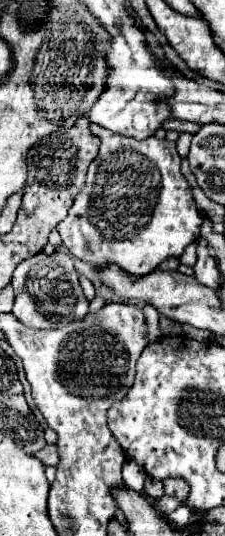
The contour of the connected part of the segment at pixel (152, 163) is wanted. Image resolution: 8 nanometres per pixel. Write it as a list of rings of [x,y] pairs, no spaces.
[[[95,124],[91,130],[101,138],[101,150],[89,166],[83,192],[75,198],[69,216],[57,226],[63,246],[93,266],[115,262],[133,276],[149,274],[169,256],[179,258],[191,242],[199,240],[203,216],[195,206],[187,178],[181,174],[175,142],[155,136],[135,140]]]

